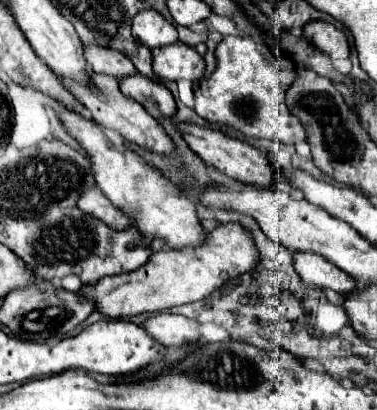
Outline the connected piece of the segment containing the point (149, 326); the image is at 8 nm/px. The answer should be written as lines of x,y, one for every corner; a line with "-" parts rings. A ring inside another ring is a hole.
156,314
142,324
142,328
164,346
186,346
200,340
198,322
176,314

